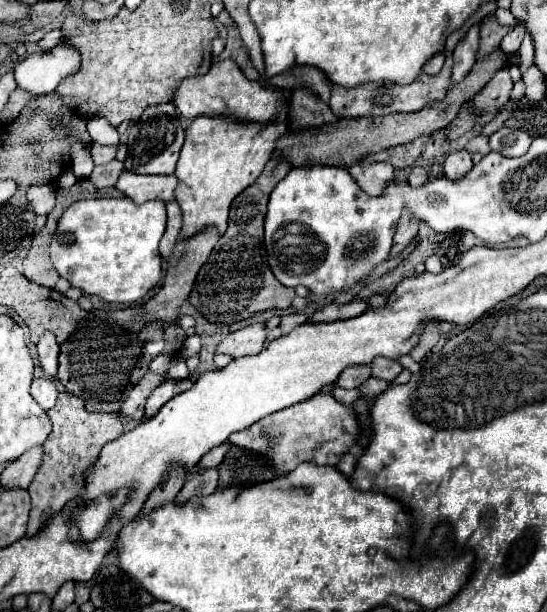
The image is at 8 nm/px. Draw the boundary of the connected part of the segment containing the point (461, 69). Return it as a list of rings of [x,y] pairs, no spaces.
[[[475,24],[453,50],[453,70],[451,70],[453,82],[461,82],[469,74],[469,68],[473,68],[477,58],[477,48],[479,48],[479,24]]]

